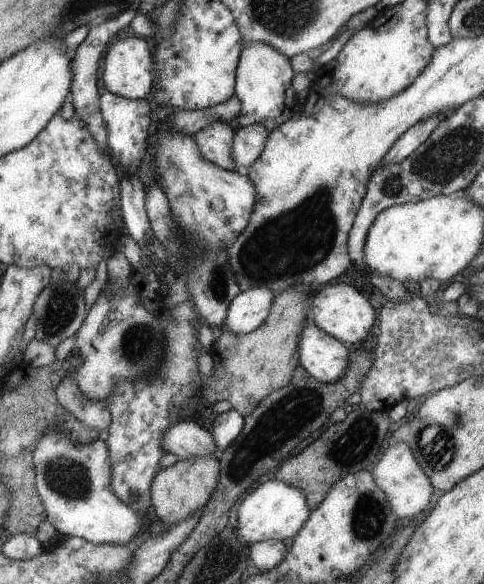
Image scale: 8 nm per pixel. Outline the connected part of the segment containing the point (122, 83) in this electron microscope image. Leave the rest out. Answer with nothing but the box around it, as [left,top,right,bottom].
[102,36,156,100]

